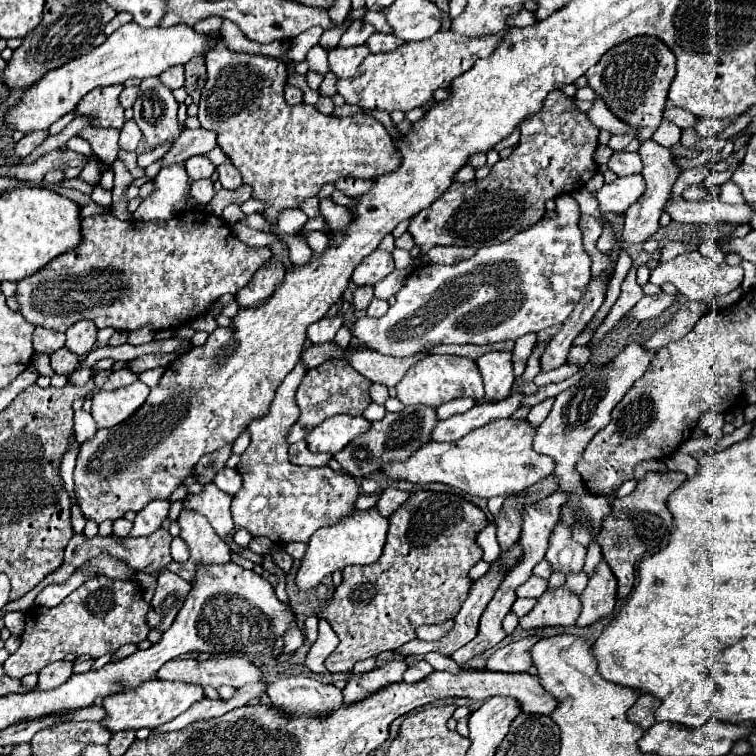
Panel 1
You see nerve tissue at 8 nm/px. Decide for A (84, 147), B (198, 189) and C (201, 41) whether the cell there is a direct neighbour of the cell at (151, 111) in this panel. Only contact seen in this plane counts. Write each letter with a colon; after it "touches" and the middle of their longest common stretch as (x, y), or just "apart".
A: apart
B: apart
C: touches (150, 77)

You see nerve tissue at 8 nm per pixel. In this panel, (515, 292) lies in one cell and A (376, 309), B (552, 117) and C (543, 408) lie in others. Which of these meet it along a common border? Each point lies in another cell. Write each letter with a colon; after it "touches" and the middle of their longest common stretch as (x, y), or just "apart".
A: touches (378, 317)
B: touches (512, 236)
C: apart

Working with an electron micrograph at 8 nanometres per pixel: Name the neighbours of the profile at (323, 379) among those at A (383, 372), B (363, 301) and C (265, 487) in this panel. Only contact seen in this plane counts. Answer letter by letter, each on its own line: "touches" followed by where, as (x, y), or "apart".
A: touches (362, 374)
B: apart
C: touches (297, 406)

